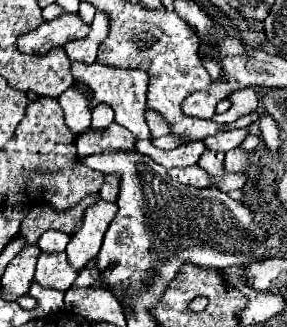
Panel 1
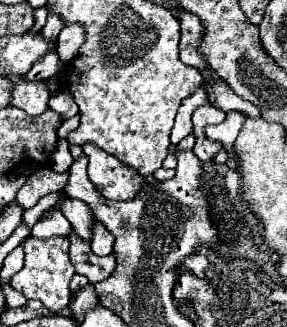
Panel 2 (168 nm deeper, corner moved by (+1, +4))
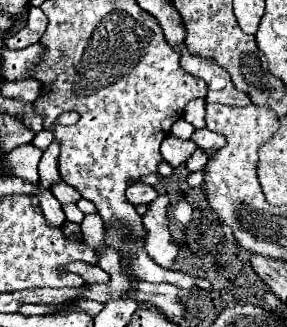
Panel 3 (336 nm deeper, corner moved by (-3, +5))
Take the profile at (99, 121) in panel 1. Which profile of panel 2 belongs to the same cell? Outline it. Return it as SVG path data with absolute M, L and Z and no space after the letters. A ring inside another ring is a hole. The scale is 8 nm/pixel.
M90 143L83 146L83 152L88 157L88 177L106 199L128 201L142 191L144 177L136 175L136 171L128 171L116 161L108 163L108 155Z

